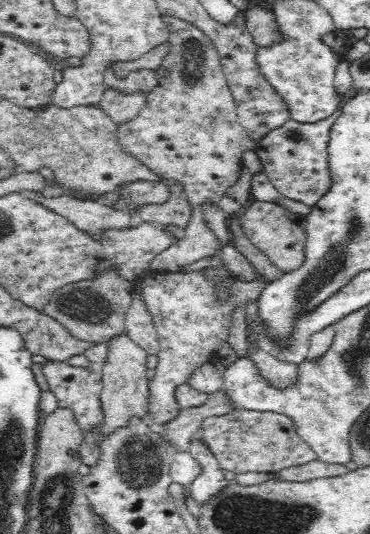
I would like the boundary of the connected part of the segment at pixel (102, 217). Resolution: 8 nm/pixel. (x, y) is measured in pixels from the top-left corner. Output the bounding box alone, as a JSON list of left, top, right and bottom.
[28,193,139,241]

